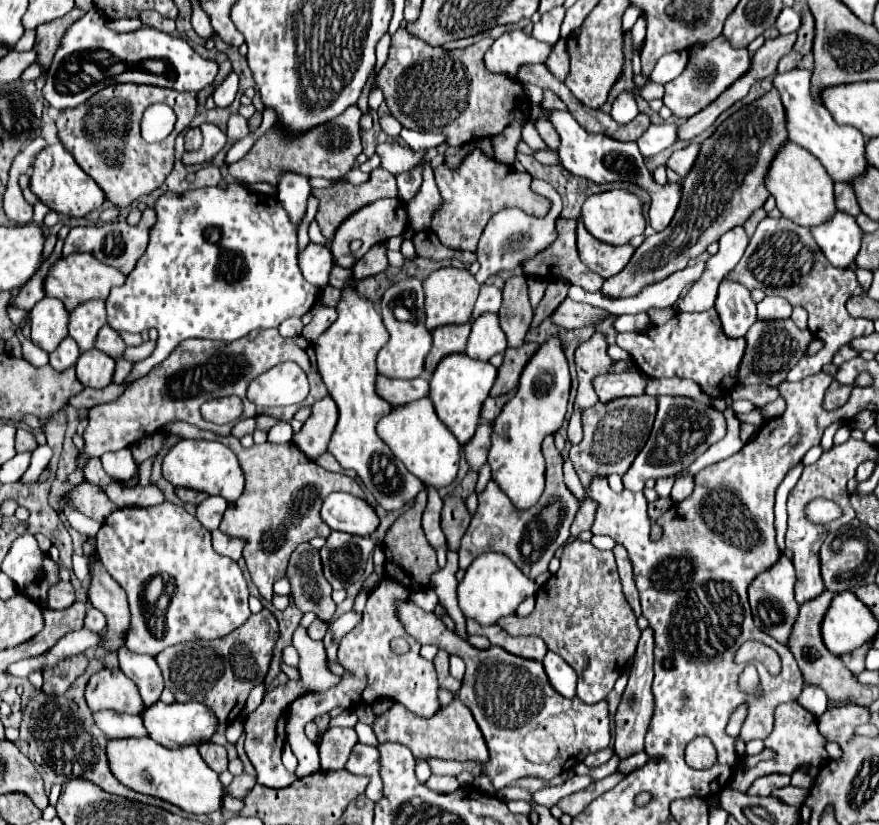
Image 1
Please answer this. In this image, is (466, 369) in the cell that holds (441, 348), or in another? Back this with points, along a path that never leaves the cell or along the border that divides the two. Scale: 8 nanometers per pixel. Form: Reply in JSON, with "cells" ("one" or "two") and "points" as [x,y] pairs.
{"cells":"two","points":[[429,381],[432,378],[432,374],[437,370],[438,364],[444,358],[451,357],[452,354],[465,353]]}

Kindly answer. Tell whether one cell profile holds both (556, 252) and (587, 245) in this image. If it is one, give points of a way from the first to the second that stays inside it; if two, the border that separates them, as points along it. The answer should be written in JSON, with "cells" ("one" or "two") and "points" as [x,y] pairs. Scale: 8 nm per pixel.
{"cells":"two","points":[[580,220],[576,232],[580,260],[585,262],[590,270],[599,274],[602,280]]}

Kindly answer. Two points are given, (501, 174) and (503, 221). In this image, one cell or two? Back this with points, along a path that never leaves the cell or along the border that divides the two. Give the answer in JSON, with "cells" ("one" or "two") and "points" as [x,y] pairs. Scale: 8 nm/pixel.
{"cells":"two","points":[[476,250],[486,224],[488,224],[494,214],[501,212],[504,208],[516,207],[532,216],[543,217]]}

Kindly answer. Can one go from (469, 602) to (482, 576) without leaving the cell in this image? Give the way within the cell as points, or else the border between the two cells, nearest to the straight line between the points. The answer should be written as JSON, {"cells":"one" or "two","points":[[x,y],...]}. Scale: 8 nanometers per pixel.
{"cells":"one","points":[[479,589]]}

